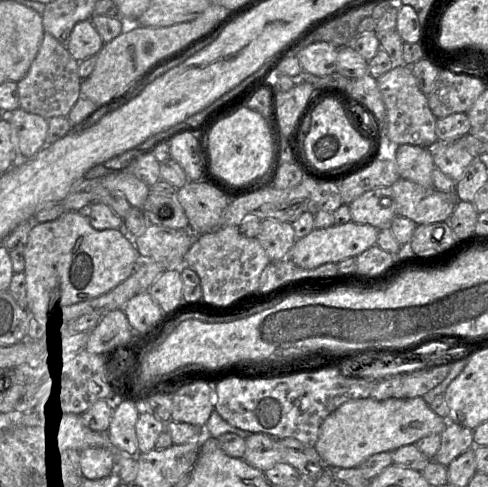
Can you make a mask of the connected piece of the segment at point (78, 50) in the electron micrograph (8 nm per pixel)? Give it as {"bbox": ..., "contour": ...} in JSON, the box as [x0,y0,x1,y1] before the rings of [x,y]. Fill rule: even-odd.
{"bbox":[66,21,104,61],"contour":[[[90,21],[78,22],[73,27],[66,47],[77,61],[82,61],[90,56],[97,55],[104,42]]]}

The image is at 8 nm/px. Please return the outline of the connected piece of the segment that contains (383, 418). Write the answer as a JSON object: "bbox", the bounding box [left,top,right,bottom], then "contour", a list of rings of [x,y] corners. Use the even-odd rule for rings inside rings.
{"bbox":[314,397,447,468],"contour":[[[422,397],[349,400],[325,418],[314,448],[327,466],[354,468],[376,453],[393,452],[425,436],[441,434],[447,423],[447,419],[434,413]]]}

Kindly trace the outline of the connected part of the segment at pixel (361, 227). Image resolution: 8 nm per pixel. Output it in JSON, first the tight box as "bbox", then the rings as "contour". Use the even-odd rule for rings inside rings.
{"bbox":[286,221,379,269],"contour":[[[352,221],[342,225],[313,229],[307,236],[297,239],[286,258],[303,269],[315,269],[326,263],[339,263],[357,257],[368,248],[376,245],[379,229],[368,224],[357,224]]]}

